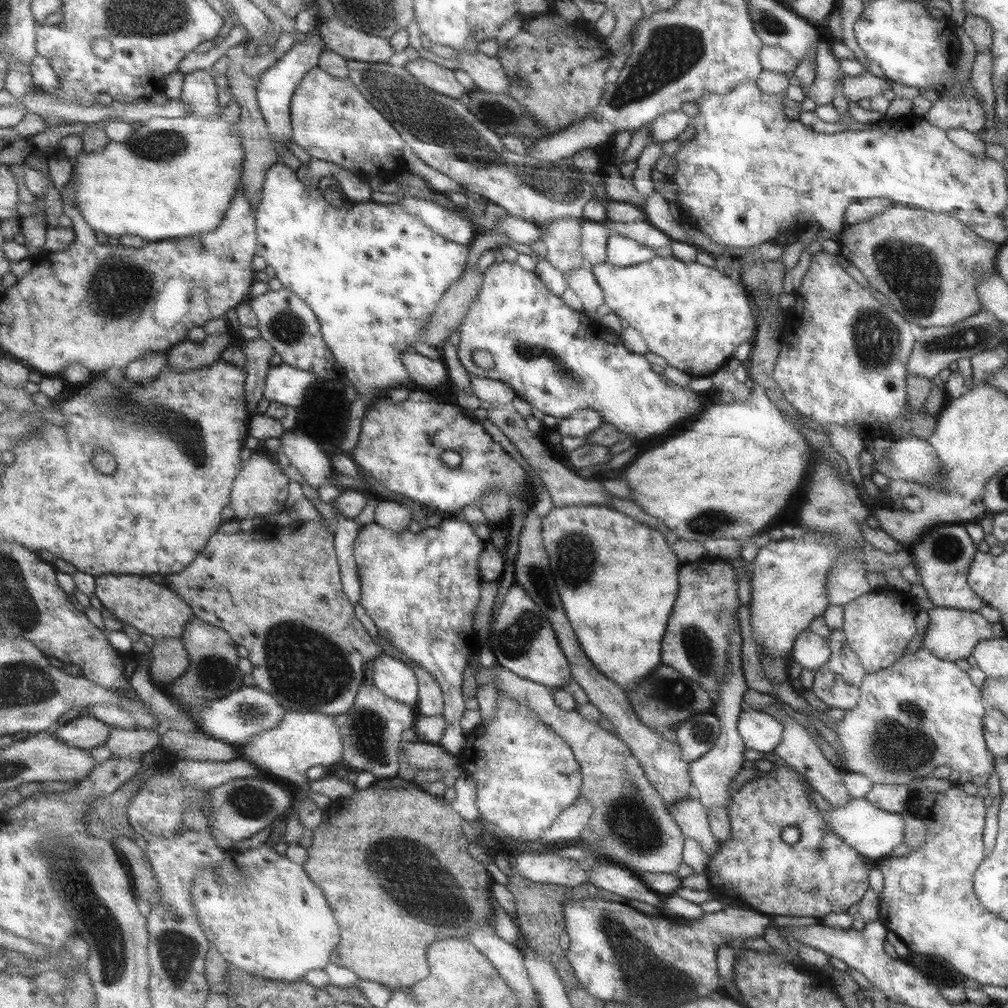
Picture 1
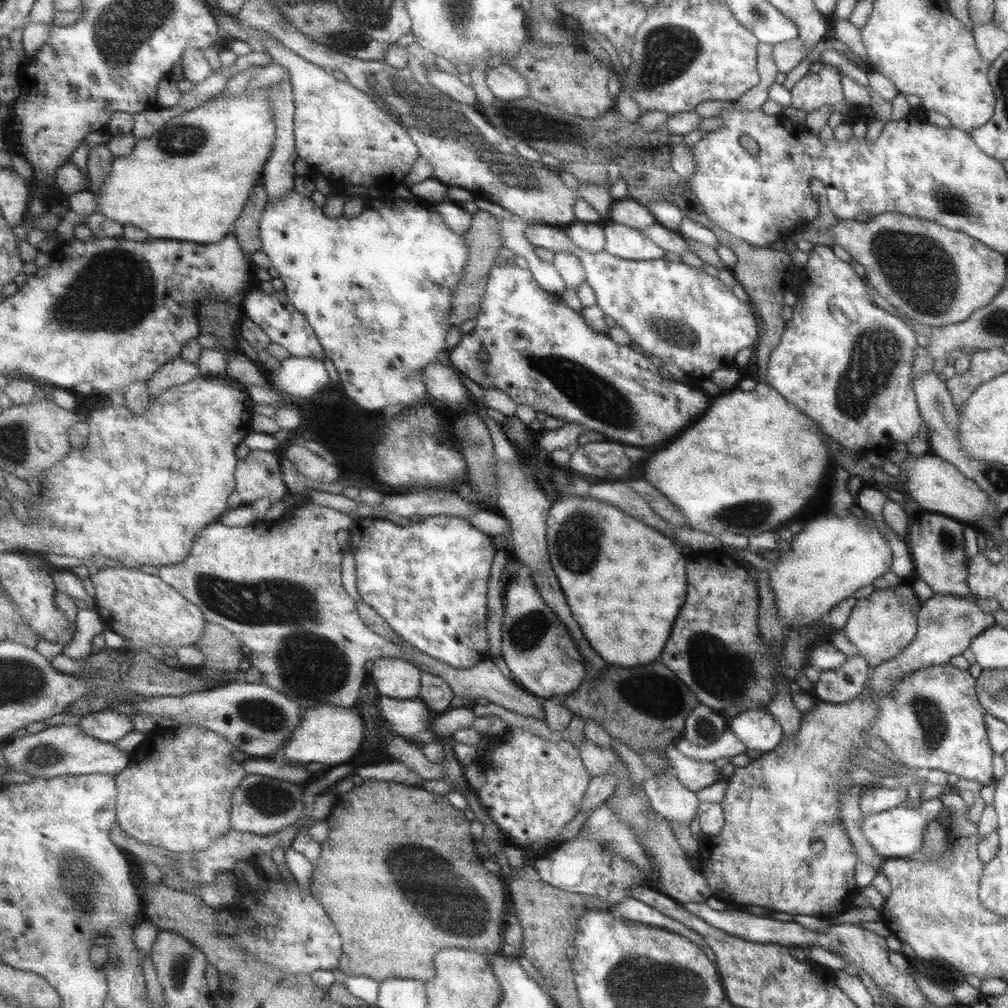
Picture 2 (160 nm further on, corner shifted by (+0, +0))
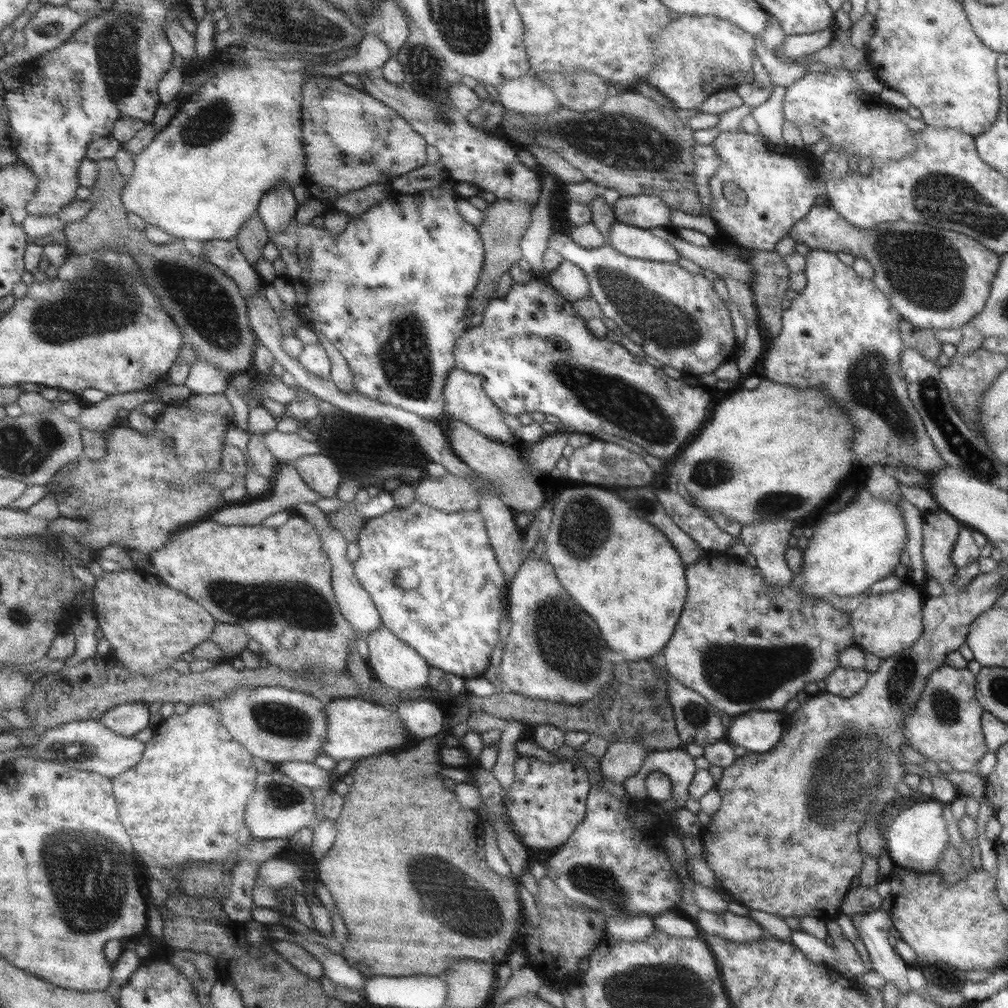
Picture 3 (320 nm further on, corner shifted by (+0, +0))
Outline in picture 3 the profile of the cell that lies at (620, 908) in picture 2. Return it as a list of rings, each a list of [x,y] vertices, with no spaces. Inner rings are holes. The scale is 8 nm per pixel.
[[[647,914],[610,917],[606,920],[605,932],[624,942],[642,942],[655,931],[654,918]]]

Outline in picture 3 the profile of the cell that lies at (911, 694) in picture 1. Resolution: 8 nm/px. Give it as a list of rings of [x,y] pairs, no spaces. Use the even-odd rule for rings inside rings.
[[[943,665],[934,671],[928,677],[928,685],[915,704],[914,712],[903,720],[906,745],[935,763],[948,762],[958,772],[975,774],[977,762],[989,751],[981,723],[985,710],[976,698],[976,691],[976,675],[968,668]]]

